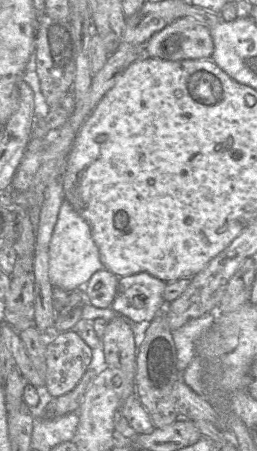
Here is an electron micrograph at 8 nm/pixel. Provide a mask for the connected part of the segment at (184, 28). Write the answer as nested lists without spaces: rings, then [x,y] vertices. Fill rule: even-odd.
[[[181,17],[156,32],[145,44],[145,55],[163,60],[209,59],[214,51],[210,28],[191,17]]]

